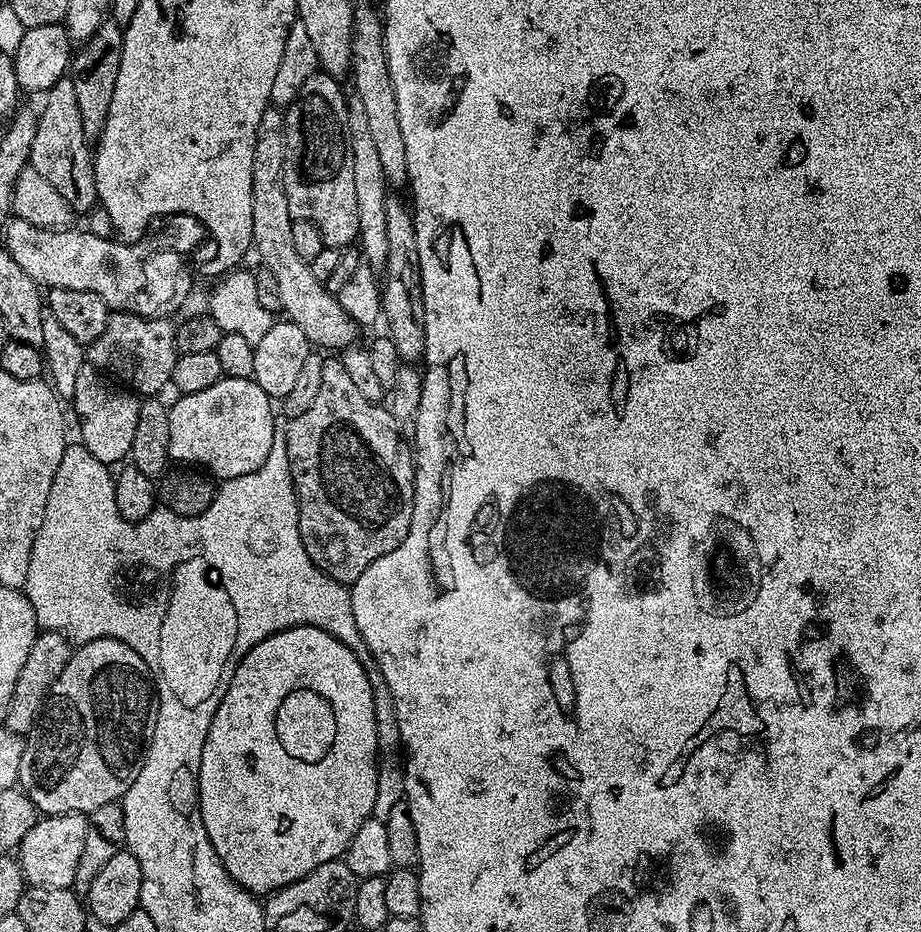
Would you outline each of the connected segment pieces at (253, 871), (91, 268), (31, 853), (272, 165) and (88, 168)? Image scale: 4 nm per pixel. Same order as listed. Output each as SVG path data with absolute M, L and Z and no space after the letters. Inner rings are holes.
M303 624L297 628L287 628L281 632L275 632L270 638L258 642L242 658L238 670L234 670L234 678L230 682L230 686L226 690L226 694L222 698L222 702L218 706L214 718L210 722L210 730L206 734L206 746L202 746L202 766L200 767L200 813L202 814L202 822L206 826L206 834L214 846L214 850L218 854L222 866L226 866L230 878L234 878L234 882L238 882L238 886L242 886L248 892L253 894L261 894L260 892L264 892L263 894L274 893L280 888L286 887L287 884L293 884L302 878L306 878L306 874L310 874L310 870L314 870L318 866L322 866L331 860L341 859L346 849L350 846L354 834L358 834L358 826L362 826L362 822L366 822L372 816L374 798L378 794L378 774L376 773L378 767L378 749L376 747L374 694L372 693L370 682L368 681L368 668L364 663L365 661L357 656L355 652L351 652L342 642L338 642L338 638L326 634L326 630L318 630L314 626L306 626Z
M183 214L167 217L165 224L168 225L161 232L153 231L142 240L125 242L119 238L99 237L89 230L79 232L76 226L39 228L12 218L6 229L6 250L41 289L82 290L98 294L109 309L117 312L168 318L192 292L188 255L206 240L206 229L196 216Z
M83 812L44 816L20 839L18 859L25 881L34 888L72 888L78 870L78 858L86 842L88 817Z
M270 106L262 114L262 122L258 122L258 130L256 131L256 141L254 142L254 170L252 171L252 248L254 252L260 255L260 264L263 267L268 268L274 279L278 281L278 291L280 297L282 297L282 312L287 319L291 320L292 323L298 326L298 330L302 330L302 334L306 334L309 345L315 346L317 349L325 350L324 348L336 348L335 350L343 350L345 348L351 348L357 343L356 340L362 332L361 325L354 322L354 318L350 318L350 314L346 314L346 310L342 310L342 306L336 301L335 295L329 292L325 281L314 278L312 273L312 266L309 261L306 261L300 257L294 251L294 230L292 229L292 215L290 214L290 206L286 202L286 190L284 189L284 163L286 162L286 134L284 133L284 112L281 109Z
M74 79L59 80L43 97L44 109L39 109L38 130L34 134L32 148L28 152L30 167L38 170L66 198L73 213L88 214L97 207L96 166L90 138L82 130L82 113L78 110L78 97L74 91Z

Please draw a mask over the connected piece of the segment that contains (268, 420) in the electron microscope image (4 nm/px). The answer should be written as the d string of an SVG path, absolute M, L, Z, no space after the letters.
M224 376L207 390L180 396L171 401L168 410L168 455L173 461L181 460L181 465L207 470L220 482L250 474L266 462L270 446L274 446L274 438L278 435L272 407L272 397L255 380L248 378Z

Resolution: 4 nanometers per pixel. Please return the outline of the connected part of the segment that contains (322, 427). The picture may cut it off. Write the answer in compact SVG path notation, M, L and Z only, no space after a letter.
M336 358L325 359L322 386L318 386L318 395L310 410L291 417L287 423L288 429L283 429L282 434L286 438L286 458L296 487L296 499L300 501L298 526L302 546L306 546L308 557L327 576L350 586L370 562L378 562L382 554L390 554L390 550L406 538L406 530L410 530L416 485L413 449L400 435L398 426L394 426L394 418L390 418L387 407L362 398L358 386L354 386Z

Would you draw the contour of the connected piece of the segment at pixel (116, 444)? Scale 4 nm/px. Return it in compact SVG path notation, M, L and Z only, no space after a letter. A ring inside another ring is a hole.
M84 363L82 370L78 370L74 398L70 402L70 408L76 411L76 420L80 423L79 443L84 444L86 450L90 450L90 454L103 464L116 466L127 461L134 446L134 429L138 427L140 402L139 395L117 386L94 365Z

